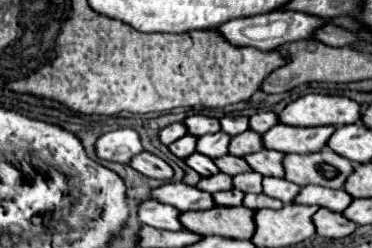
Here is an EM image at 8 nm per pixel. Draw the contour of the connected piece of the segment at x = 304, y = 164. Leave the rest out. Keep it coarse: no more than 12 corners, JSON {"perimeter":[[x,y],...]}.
{"perimeter":[[327,147],[283,157],[295,185],[341,189],[353,163]]}

